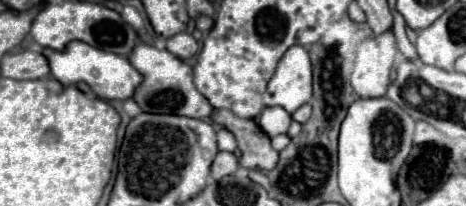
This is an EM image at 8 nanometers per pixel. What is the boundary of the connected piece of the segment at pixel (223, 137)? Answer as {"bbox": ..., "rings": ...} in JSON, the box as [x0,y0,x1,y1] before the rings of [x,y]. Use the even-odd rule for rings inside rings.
{"bbox":[218,129,236,151],"rings":[[[220,129],[218,131],[218,149],[220,151],[234,151],[236,149],[234,135],[228,129]]]}

